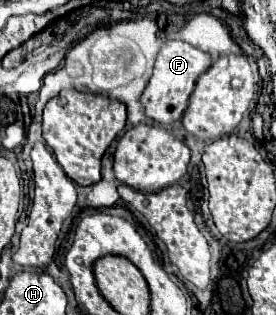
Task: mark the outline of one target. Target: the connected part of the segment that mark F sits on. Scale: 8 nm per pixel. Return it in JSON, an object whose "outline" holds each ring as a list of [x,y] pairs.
{"outline":[[[167,40],[155,58],[153,76],[141,94],[141,104],[145,108],[145,114],[159,124],[171,124],[171,122],[179,120],[187,108],[187,100],[195,88],[197,78],[209,66],[211,66],[209,54],[201,52],[199,48],[195,48],[183,40]]]}

